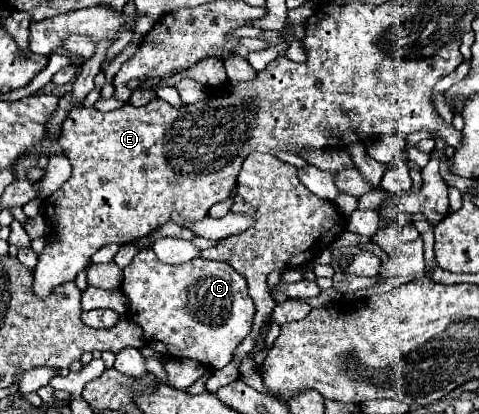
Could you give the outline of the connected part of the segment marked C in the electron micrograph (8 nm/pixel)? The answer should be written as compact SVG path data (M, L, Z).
M142 249L134 261L124 269L124 295L130 299L128 317L134 319L144 329L146 345L166 357L188 357L196 359L212 369L222 369L232 361L232 351L242 343L242 339L252 329L252 319L256 313L254 301L246 291L246 281L228 263L192 259L180 265L166 265L158 261L152 249Z

